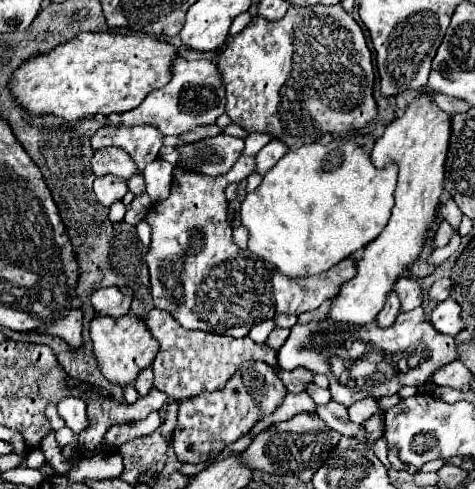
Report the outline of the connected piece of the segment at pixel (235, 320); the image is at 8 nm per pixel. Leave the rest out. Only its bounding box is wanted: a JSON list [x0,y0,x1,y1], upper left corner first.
[143,155,355,337]

